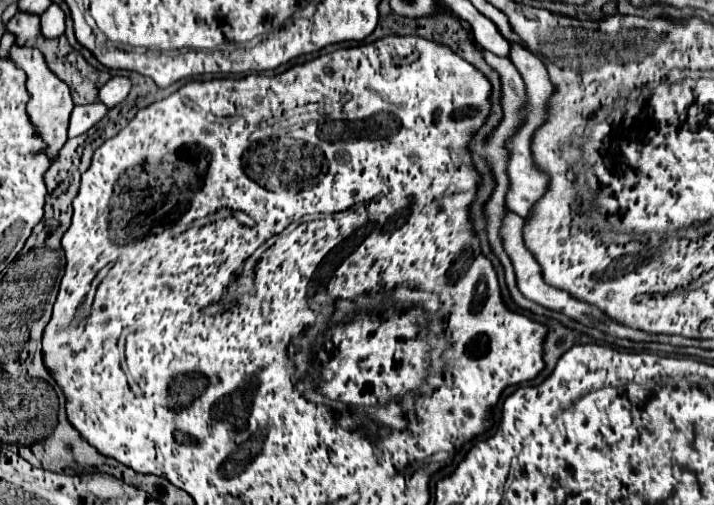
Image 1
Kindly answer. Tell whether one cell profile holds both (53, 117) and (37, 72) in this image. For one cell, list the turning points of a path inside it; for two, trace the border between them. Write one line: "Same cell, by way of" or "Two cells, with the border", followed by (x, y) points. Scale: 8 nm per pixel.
Same cell, by way of (45, 95)

